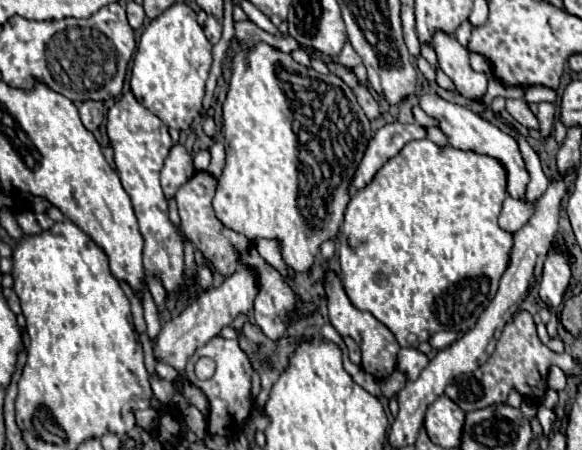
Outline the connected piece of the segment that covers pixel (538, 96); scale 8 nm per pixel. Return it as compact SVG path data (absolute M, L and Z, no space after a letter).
M532 86L527 88L524 94L524 100L527 103L540 103L540 102L557 102L557 93L555 90L543 86Z

